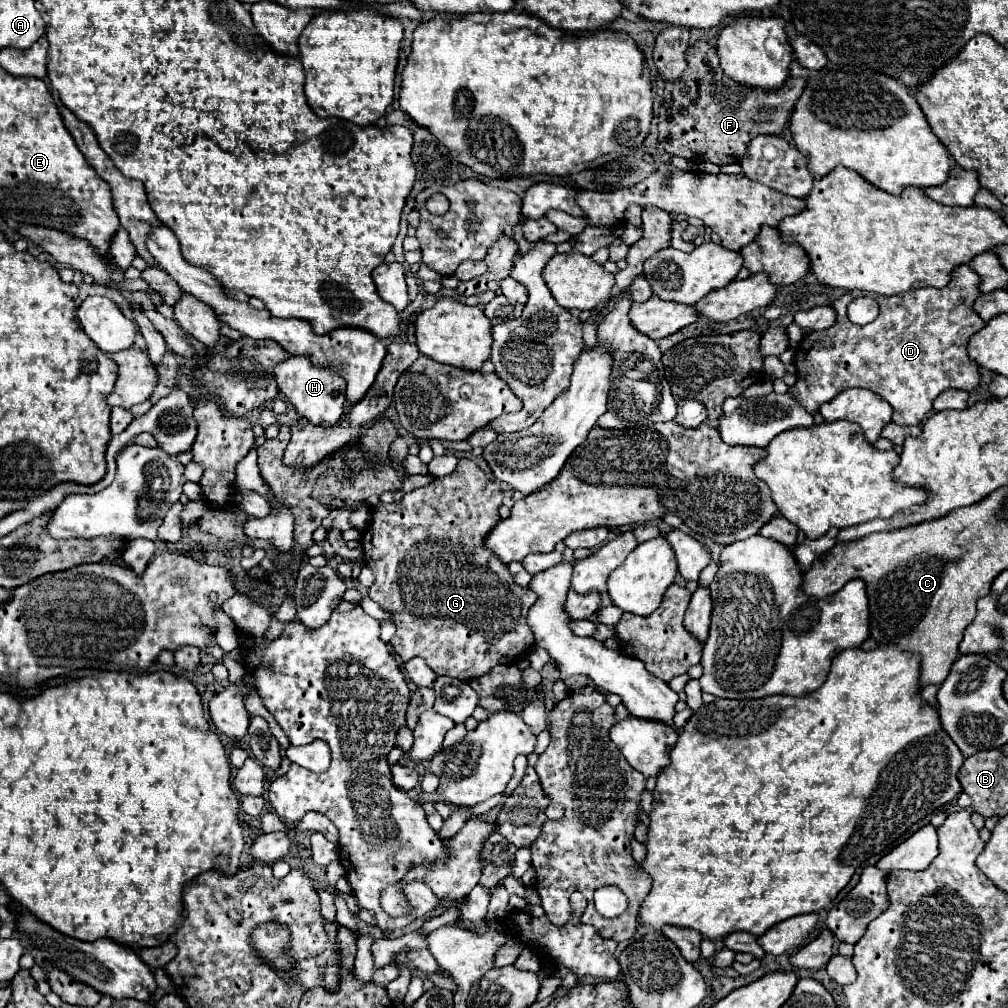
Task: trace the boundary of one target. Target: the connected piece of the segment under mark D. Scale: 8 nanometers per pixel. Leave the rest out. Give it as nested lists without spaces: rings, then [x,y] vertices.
[[[959,265],[951,271],[951,281],[943,289],[935,289],[935,287],[911,289],[895,297],[873,295],[881,311],[879,317],[867,325],[855,325],[847,319],[847,305],[859,297],[859,291],[845,293],[841,299],[831,303],[831,307],[837,311],[835,325],[825,331],[813,331],[805,335],[805,339],[801,341],[795,353],[797,381],[795,385],[789,387],[789,393],[805,411],[815,413],[823,403],[827,403],[841,391],[849,387],[863,387],[881,395],[887,403],[891,403],[895,411],[893,421],[897,425],[907,425],[907,427],[919,425],[921,419],[933,409],[933,401],[939,393],[947,389],[973,391],[981,383],[979,365],[967,353],[969,335],[973,335],[975,331],[979,331],[979,327],[983,327],[983,319],[979,319],[975,311],[971,311],[971,303],[979,293],[981,293],[979,277],[971,271],[969,265]]]

